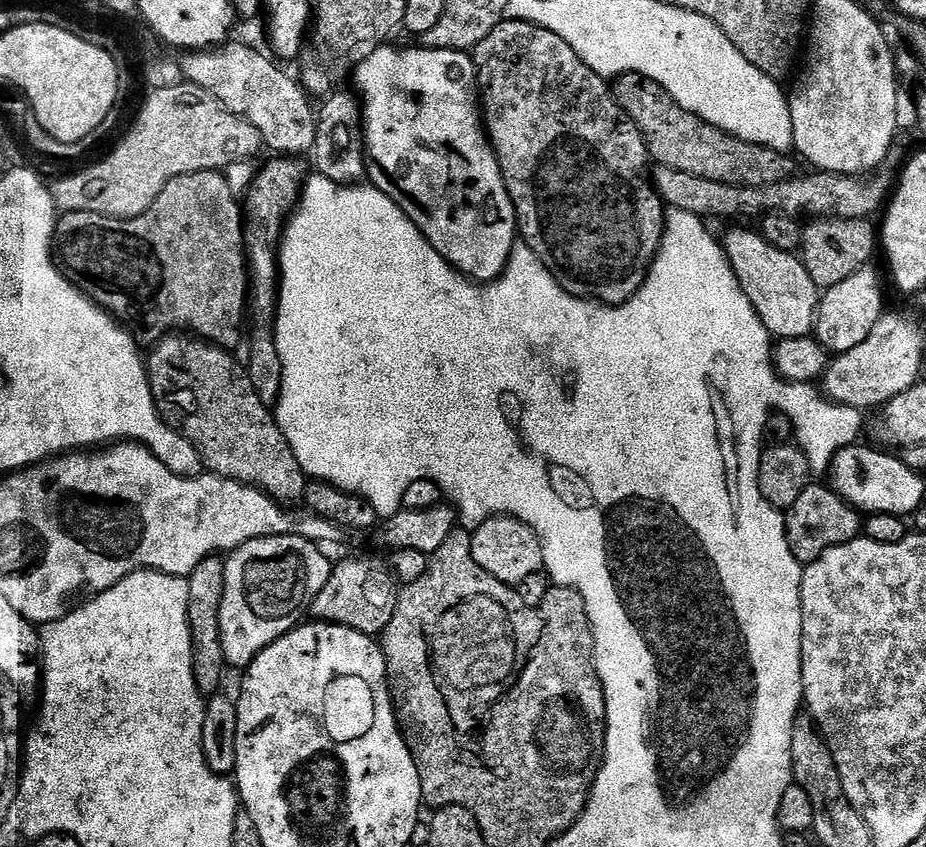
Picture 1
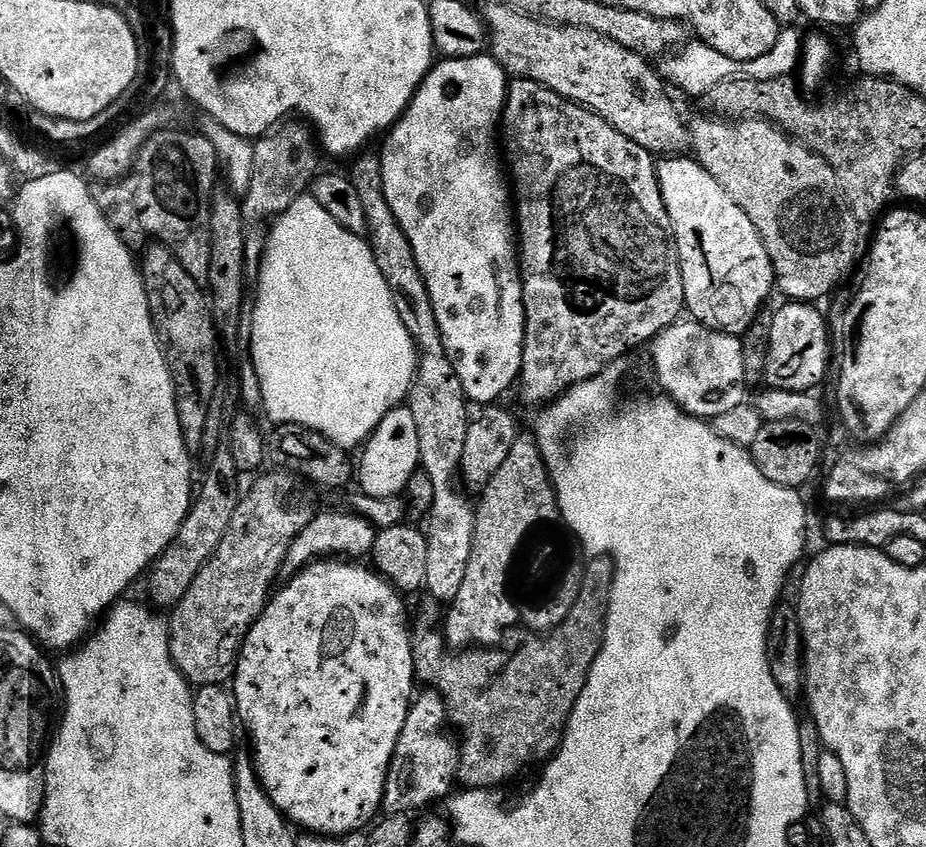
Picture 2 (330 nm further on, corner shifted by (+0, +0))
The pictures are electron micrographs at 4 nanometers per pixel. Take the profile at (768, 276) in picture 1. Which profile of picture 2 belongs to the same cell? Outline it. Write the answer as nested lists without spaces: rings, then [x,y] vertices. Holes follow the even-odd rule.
[[[664,158],[659,161],[656,173],[662,190],[662,198],[666,202],[666,210],[672,219],[672,229],[676,231],[676,249],[680,255],[682,266],[682,286],[684,287],[684,306],[695,323],[713,328],[715,332],[725,332],[731,336],[743,337],[748,327],[761,315],[768,295],[776,288],[774,266],[770,262],[770,254],[766,254],[766,246],[750,218],[714,182],[699,162],[689,158]]]

